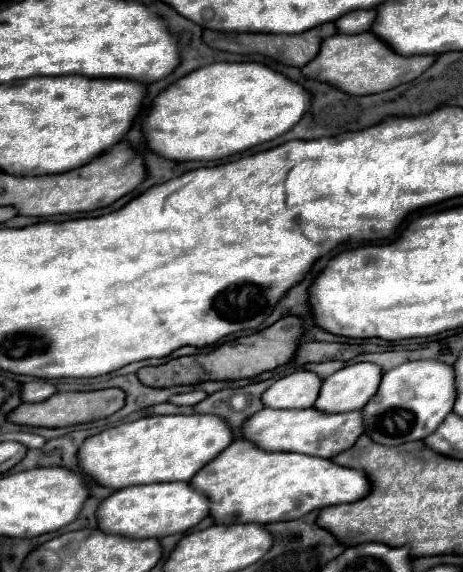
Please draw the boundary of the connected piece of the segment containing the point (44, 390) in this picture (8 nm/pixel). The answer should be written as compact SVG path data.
M35 380L35 382L29 382L23 386L21 390L21 398L23 402L41 402L41 400L47 400L49 396L53 396L57 392L57 388L45 380Z

